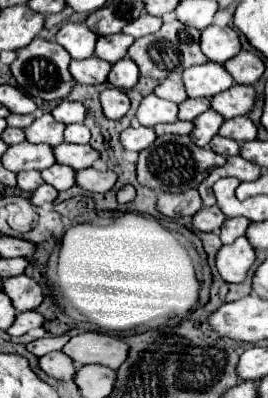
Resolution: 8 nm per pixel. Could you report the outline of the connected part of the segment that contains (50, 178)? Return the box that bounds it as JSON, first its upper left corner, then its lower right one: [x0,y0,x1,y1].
[42,164,76,190]

